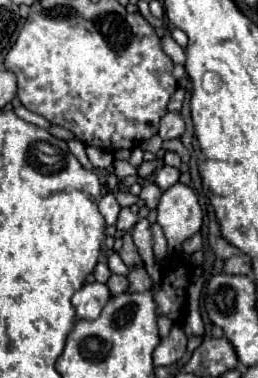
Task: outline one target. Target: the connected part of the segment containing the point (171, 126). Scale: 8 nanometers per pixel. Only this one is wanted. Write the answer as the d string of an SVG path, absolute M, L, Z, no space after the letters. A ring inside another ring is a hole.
M167 112L161 120L161 126L159 126L159 136L163 140L171 140L171 138L179 138L185 130L185 122L181 118L179 112Z

